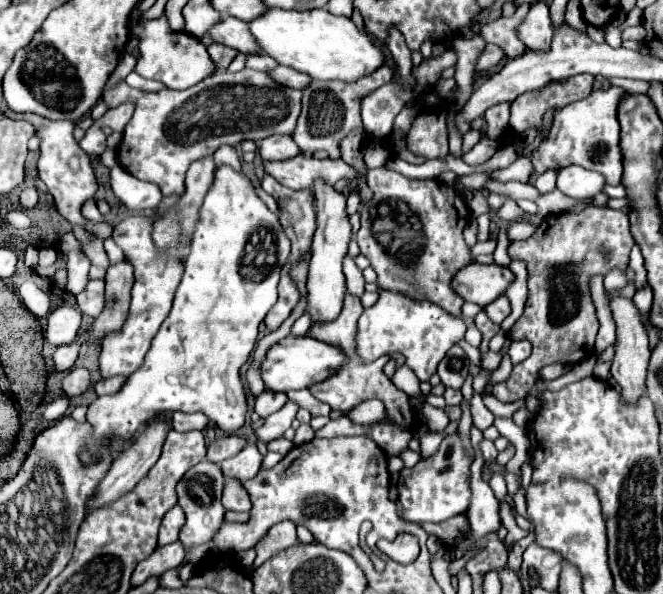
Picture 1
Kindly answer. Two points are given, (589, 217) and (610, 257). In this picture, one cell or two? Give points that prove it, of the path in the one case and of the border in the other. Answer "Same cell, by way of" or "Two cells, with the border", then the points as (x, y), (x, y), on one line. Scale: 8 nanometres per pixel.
Same cell, by way of (590, 239)

